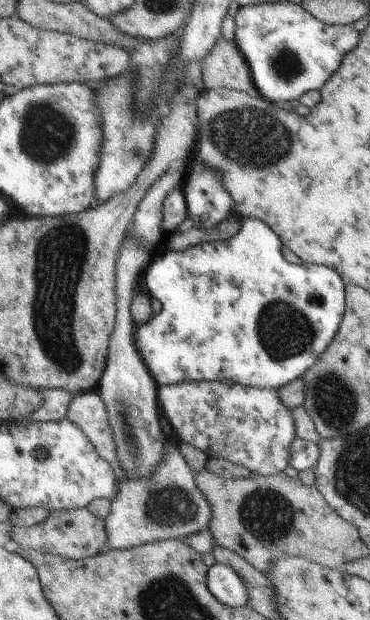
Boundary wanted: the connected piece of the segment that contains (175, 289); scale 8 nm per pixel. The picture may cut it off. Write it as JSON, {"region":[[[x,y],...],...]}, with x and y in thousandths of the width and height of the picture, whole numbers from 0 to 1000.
{"region":[[[657,352],[649,373],[622,385],[603,390],[551,390],[514,397],[489,406],[454,408],[435,416],[411,418],[397,435],[389,437],[384,452],[405,476],[438,489],[438,502],[422,506],[403,519],[368,524],[365,552],[373,566],[384,571],[400,595],[408,598],[427,624],[451,623],[476,616],[503,615],[592,615],[614,619],[649,619],[678,626],[724,626],[751,629],[776,618],[792,616],[832,598],[835,592],[859,579],[859,574],[886,560],[914,534],[930,508],[930,456],[927,447],[911,437],[868,427],[832,427],[811,424],[795,427],[778,424],[757,408],[757,385],[735,369],[724,369],[719,360],[703,353]]]}

